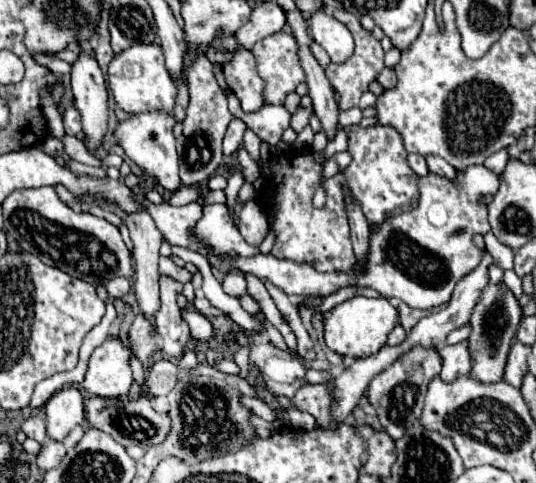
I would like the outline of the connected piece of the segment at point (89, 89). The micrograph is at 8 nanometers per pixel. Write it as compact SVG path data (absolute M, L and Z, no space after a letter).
M82 48L78 54L78 60L72 64L70 76L72 76L74 106L82 116L82 126L88 136L86 146L88 150L98 148L106 132L108 92L106 92L104 74L96 62L96 56Z

